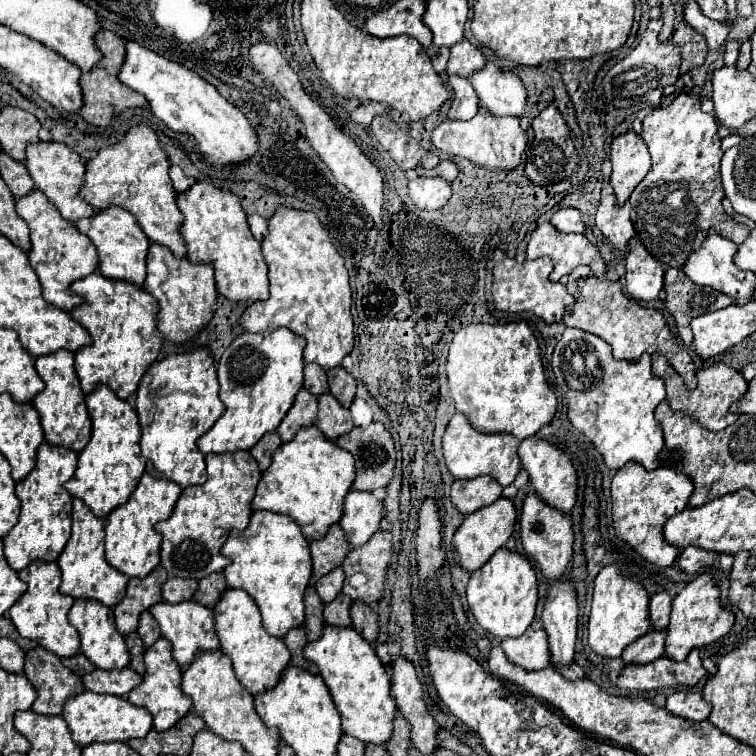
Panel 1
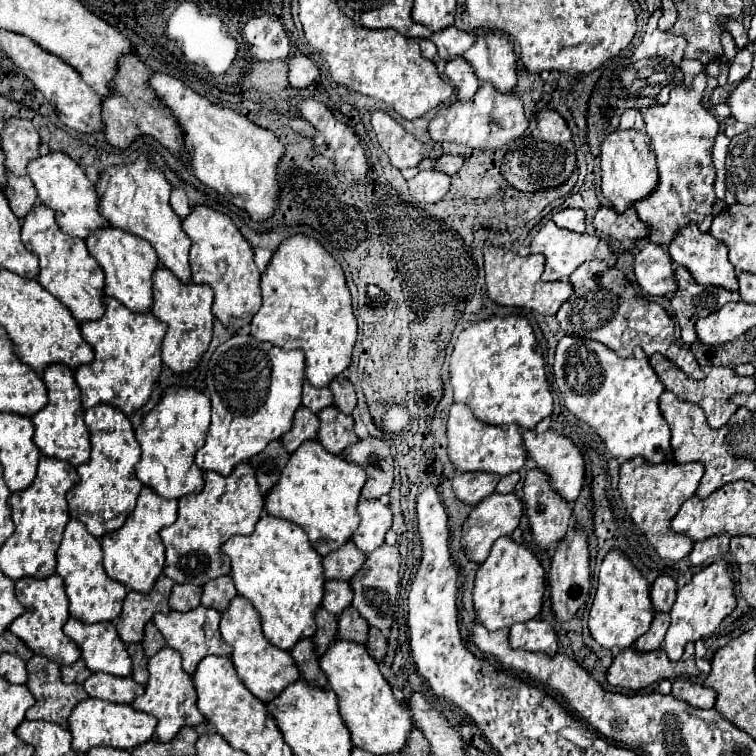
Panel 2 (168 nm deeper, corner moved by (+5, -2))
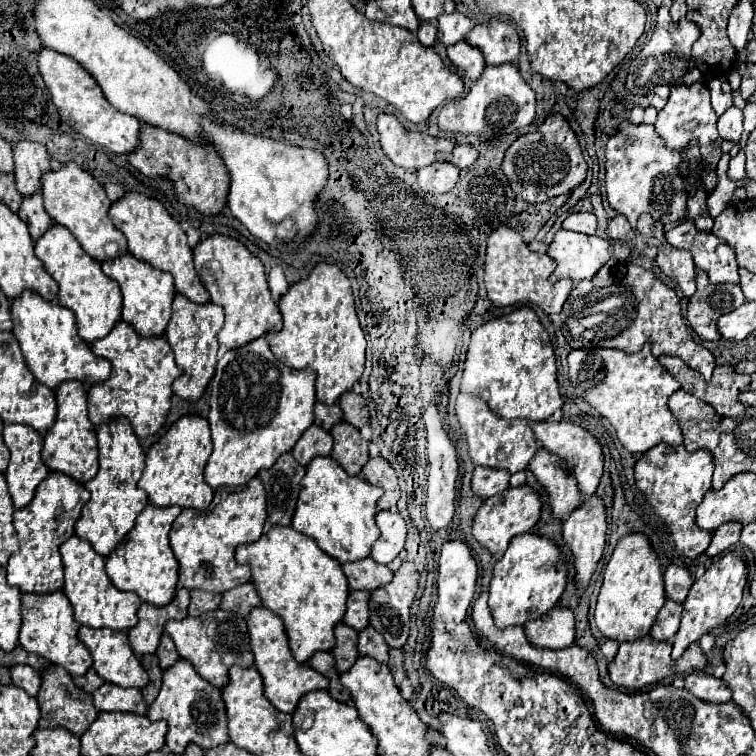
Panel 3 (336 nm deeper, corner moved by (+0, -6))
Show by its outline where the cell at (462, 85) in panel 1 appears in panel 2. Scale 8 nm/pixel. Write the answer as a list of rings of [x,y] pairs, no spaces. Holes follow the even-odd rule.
[[[463,57],[451,59],[445,67],[445,75],[451,81],[451,85],[457,89],[457,101],[467,101],[479,89],[477,77],[475,77],[471,65]]]

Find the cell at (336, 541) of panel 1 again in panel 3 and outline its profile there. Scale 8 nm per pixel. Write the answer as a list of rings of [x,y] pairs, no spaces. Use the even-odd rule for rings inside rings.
[[[366,557],[362,561],[354,563],[344,563],[342,565],[350,589],[364,589],[364,591],[374,591],[386,583],[392,581],[394,573],[386,567],[376,563],[372,557]]]

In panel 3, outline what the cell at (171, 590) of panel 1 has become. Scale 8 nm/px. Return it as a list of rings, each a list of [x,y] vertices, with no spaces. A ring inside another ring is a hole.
[[[190,591],[190,607],[188,607],[188,615],[190,617],[198,617],[202,615],[204,611],[212,611],[212,609],[218,609],[222,601],[222,595],[220,593],[206,593],[206,591]]]

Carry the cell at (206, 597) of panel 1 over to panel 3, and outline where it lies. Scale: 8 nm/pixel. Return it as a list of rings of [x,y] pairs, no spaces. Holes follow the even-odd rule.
[[[244,583],[244,585],[238,585],[230,591],[226,591],[222,595],[222,603],[220,603],[222,609],[236,611],[244,617],[250,613],[250,609],[254,609],[258,605],[262,605],[262,601],[260,601],[260,595],[256,593],[256,587],[252,583]]]

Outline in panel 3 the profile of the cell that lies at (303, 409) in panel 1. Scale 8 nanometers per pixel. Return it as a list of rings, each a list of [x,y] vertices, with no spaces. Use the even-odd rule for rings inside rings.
[[[312,425],[306,429],[302,439],[294,445],[292,455],[302,467],[306,467],[314,457],[328,457],[330,451],[332,451],[330,433],[320,429],[318,425]]]

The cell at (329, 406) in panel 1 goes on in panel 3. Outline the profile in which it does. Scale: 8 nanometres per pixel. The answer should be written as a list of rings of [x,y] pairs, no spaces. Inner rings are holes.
[[[346,421],[334,425],[330,435],[334,437],[332,459],[348,475],[358,475],[362,471],[362,465],[366,465],[368,461],[368,441],[364,441],[360,431],[348,425]]]

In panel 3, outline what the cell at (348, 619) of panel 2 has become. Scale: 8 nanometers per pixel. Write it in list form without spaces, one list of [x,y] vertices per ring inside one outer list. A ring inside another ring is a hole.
[[[366,627],[364,631],[358,633],[358,651],[360,655],[368,655],[380,663],[388,663],[390,647],[374,627]]]

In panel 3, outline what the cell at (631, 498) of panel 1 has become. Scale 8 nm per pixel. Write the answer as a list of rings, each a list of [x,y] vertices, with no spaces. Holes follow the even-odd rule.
[[[658,443],[654,449],[646,451],[638,459],[634,469],[638,489],[642,489],[656,515],[660,515],[666,521],[678,551],[682,551],[686,557],[698,557],[700,553],[704,553],[712,539],[712,533],[702,531],[694,521],[696,507],[700,505],[704,493],[712,487],[712,471],[714,459],[708,449],[686,451],[684,445],[670,449],[666,443]]]

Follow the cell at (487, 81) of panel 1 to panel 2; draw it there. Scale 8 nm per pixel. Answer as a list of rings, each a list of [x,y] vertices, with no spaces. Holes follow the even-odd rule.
[[[479,35],[475,45],[465,51],[463,55],[469,65],[473,67],[473,73],[481,83],[491,83],[499,93],[513,93],[517,87],[517,75],[515,75],[515,53],[513,45],[497,35]]]

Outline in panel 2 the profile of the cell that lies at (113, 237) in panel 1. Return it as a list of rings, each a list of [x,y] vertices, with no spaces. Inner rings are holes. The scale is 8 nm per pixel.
[[[101,227],[85,239],[89,253],[97,259],[105,273],[105,295],[115,297],[121,305],[129,307],[131,311],[145,313],[151,309],[153,293],[151,293],[151,275],[159,265],[155,249],[141,237],[127,233],[119,227]]]

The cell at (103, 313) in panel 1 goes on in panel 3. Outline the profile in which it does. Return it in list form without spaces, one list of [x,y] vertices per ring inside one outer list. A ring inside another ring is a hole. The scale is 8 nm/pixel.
[[[120,321],[104,339],[92,343],[92,351],[112,363],[112,375],[102,385],[94,385],[88,391],[90,421],[98,427],[106,421],[124,417],[134,427],[138,437],[156,435],[166,423],[172,399],[172,383],[180,375],[174,363],[174,353],[164,337],[142,339],[128,323]]]

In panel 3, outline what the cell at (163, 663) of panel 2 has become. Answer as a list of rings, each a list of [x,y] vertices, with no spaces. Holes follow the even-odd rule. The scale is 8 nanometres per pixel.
[[[180,659],[174,667],[164,671],[162,689],[156,701],[148,709],[150,721],[168,721],[168,735],[166,735],[166,747],[170,753],[182,755],[190,743],[202,747],[202,749],[214,749],[222,743],[228,743],[228,725],[224,715],[224,701],[222,691],[214,685],[210,685],[200,673],[190,665],[190,661]]]

